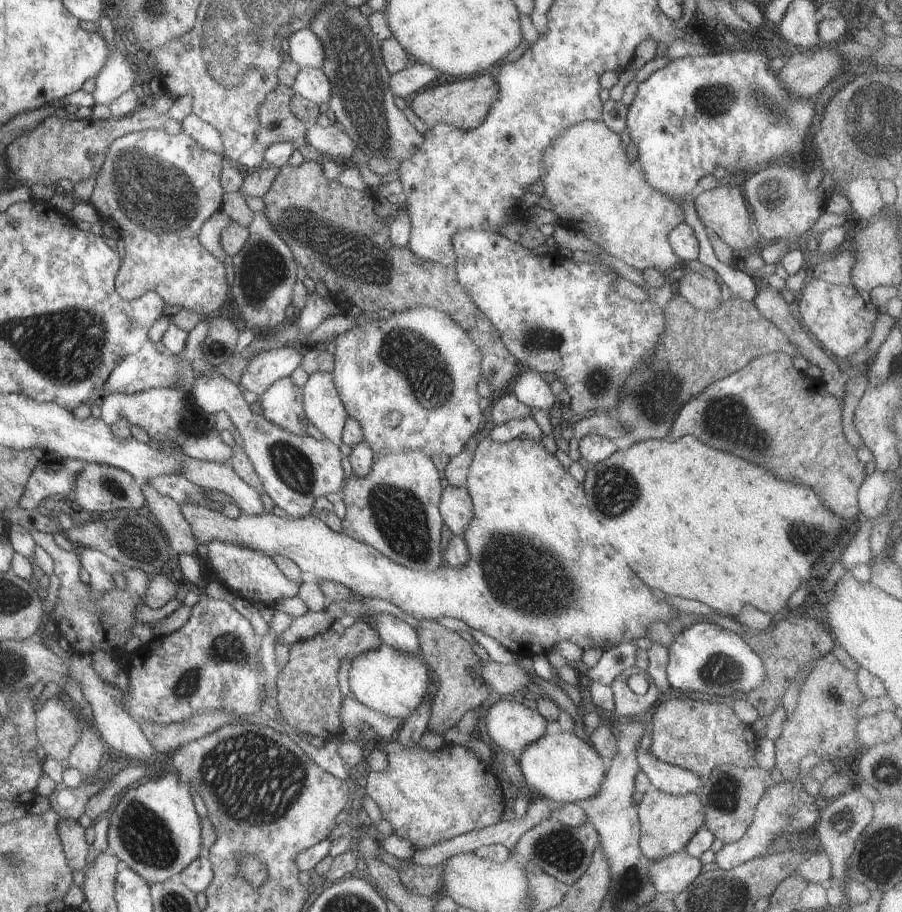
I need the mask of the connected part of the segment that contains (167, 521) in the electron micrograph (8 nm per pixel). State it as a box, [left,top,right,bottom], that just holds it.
[144,483,197,553]

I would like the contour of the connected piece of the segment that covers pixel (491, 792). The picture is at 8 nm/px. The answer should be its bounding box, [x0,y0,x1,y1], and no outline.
[365,741,506,850]

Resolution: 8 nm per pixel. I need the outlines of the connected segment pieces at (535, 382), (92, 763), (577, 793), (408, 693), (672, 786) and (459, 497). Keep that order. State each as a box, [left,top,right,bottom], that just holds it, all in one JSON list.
[[512,369,556,411],[67,725,104,780],[517,730,608,805],[348,643,430,722],[637,745,703,795],[439,485,473,539]]

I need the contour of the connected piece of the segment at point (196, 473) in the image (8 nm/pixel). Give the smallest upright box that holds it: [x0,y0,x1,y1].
[181,455,264,516]

